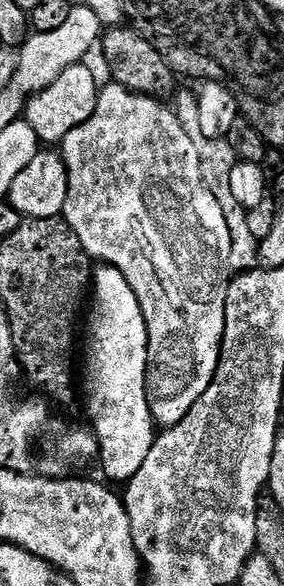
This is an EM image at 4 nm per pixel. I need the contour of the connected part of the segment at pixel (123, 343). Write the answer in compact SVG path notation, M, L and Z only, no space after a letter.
M99 267L94 270L93 292L90 294L89 301L89 312L85 317L85 325L87 321L87 370L83 373L83 397L87 400L87 417L91 420L89 422L90 428L94 432L96 441L99 442L97 461L98 464L103 464L103 473L108 477L106 480L126 483L137 475L137 471L141 471L141 463L145 463L145 459L153 456L153 450L157 445L157 426L155 420L151 418L151 408L147 402L147 324L145 323L145 315L141 311L141 303L137 303L137 295L133 295L133 287L129 287L125 275L121 275L121 271L116 269Z

